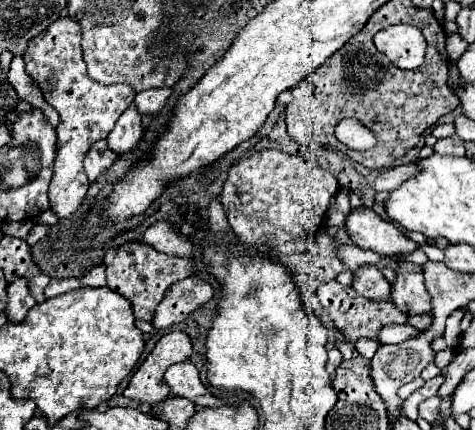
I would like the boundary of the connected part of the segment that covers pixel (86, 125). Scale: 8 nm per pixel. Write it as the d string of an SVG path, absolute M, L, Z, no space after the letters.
M60 17L46 31L36 35L24 53L26 73L40 87L44 101L54 107L60 115L60 123L56 127L57 152L54 161L54 175L50 181L50 211L54 211L60 219L72 215L86 191L88 179L82 167L82 161L90 149L90 145L102 135L108 135L114 129L120 113L134 101L134 89L130 85L100 85L92 81L86 73L86 65L80 49L80 25L72 17Z

